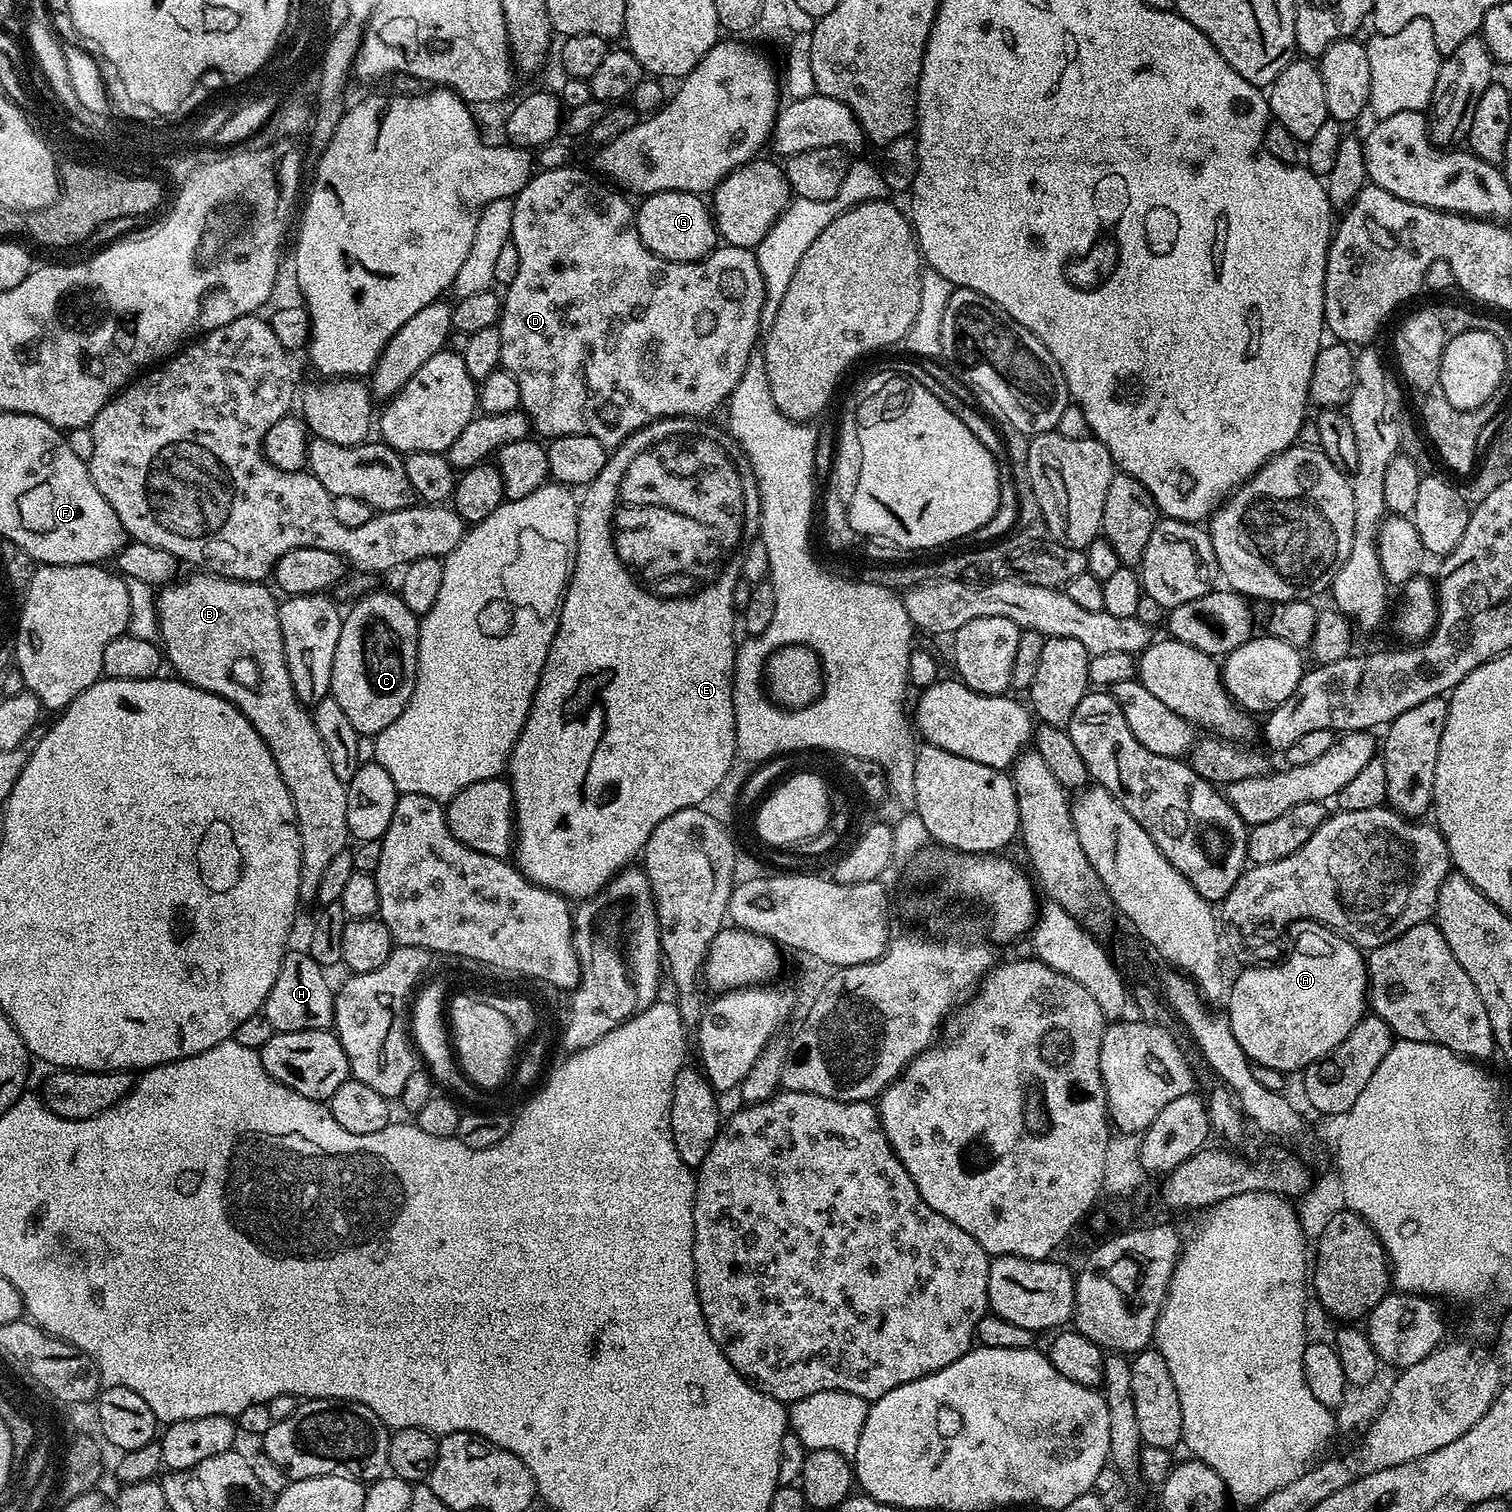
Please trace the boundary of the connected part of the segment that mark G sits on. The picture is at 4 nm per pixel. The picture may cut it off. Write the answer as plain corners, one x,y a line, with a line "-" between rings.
656,192
643,197
636,208
636,229
654,254
679,264
703,260
717,247
718,233
709,205
695,192

